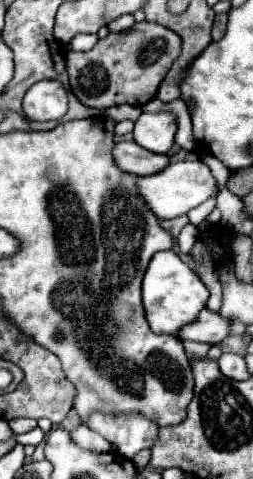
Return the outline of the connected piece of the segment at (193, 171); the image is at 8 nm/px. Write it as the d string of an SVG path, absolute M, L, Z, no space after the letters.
M184 160L184 162L174 162L168 168L164 168L158 174L138 178L138 192L150 204L152 212L160 218L178 218L182 214L188 214L188 210L200 206L208 198L212 198L218 192L218 182L212 176L210 168L200 162L200 160Z

